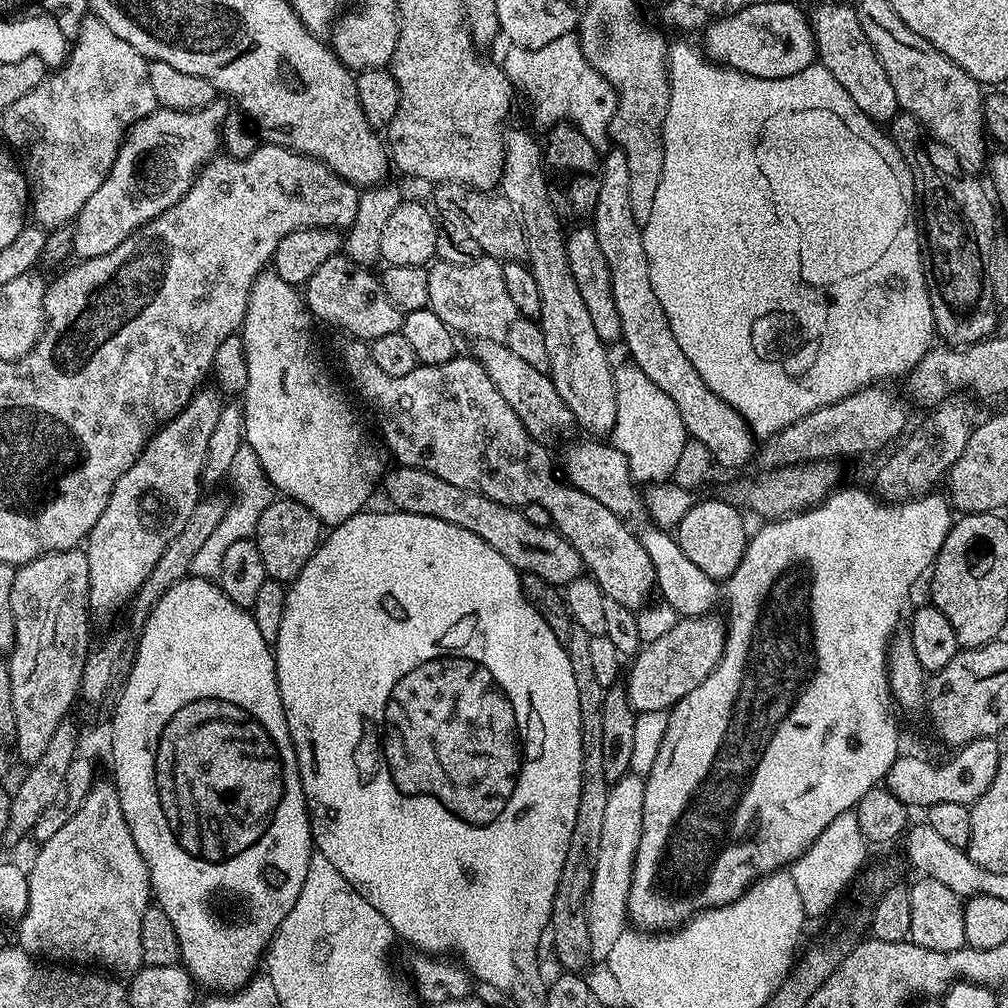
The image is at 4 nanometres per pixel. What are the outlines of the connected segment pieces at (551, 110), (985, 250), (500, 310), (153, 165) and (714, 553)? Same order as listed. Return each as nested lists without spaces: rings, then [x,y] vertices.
[[[568,33],[546,46],[522,48],[511,45],[506,50],[502,59],[504,72],[513,87],[526,92],[534,102],[535,112],[544,116],[540,120],[544,128],[571,121],[599,154],[607,152],[617,96],[610,84],[586,62],[579,37]]]
[[[897,114],[890,121],[890,135],[912,172],[919,203],[924,203],[922,244],[930,273],[928,293],[935,331],[948,346],[976,344],[997,331],[998,305],[994,290],[986,281],[988,255],[998,232],[997,205],[989,189],[972,177],[975,175],[961,164],[954,150],[935,140],[922,122]]]
[[[485,255],[469,264],[455,264],[437,259],[428,268],[428,307],[434,314],[438,314],[438,318],[442,318],[442,322],[446,322],[446,326],[451,328],[453,333],[461,337],[476,336],[477,341],[507,341],[510,322],[516,320],[518,313],[510,293],[506,291],[506,281],[502,278],[503,269],[504,264],[501,261]]]
[[[217,98],[205,108],[192,111],[157,107],[156,111],[133,124],[114,158],[114,166],[110,166],[106,182],[102,182],[102,186],[94,190],[92,197],[86,201],[86,206],[82,206],[82,210],[76,216],[72,256],[80,260],[89,260],[102,254],[110,254],[114,246],[122,246],[122,242],[126,242],[130,234],[138,232],[143,224],[158,218],[158,214],[170,210],[174,202],[183,198],[204,165],[221,151],[220,127],[228,117],[229,111],[229,105],[223,99]]]
[[[725,500],[693,503],[686,518],[682,518],[680,525],[674,529],[675,538],[682,546],[682,554],[686,554],[686,558],[690,558],[690,562],[694,562],[702,574],[717,582],[723,582],[734,574],[738,562],[742,562],[750,539],[750,528],[744,525],[740,517],[741,509],[735,503]]]

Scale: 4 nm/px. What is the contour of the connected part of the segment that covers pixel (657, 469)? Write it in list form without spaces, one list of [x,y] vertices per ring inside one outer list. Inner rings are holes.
[[[631,362],[617,363],[612,377],[616,391],[616,425],[610,433],[611,443],[626,454],[633,480],[667,481],[674,466],[678,466],[682,446],[686,446],[690,438],[682,414],[678,414],[678,406],[674,406],[674,398],[650,382],[640,367]]]

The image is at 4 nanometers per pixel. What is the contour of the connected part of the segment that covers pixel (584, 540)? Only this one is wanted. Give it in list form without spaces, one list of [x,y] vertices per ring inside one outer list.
[[[355,338],[345,341],[340,348],[344,368],[348,371],[357,394],[376,415],[376,424],[384,435],[383,447],[392,451],[392,456],[396,459],[393,461],[397,465],[424,468],[454,486],[462,486],[462,490],[481,492],[486,498],[517,510],[530,503],[540,503],[550,514],[551,527],[563,534],[574,546],[574,550],[578,550],[583,567],[604,591],[605,596],[614,598],[614,602],[622,602],[622,606],[633,610],[643,608],[653,599],[656,588],[654,562],[650,562],[646,550],[642,550],[639,535],[625,521],[619,520],[610,510],[606,510],[606,506],[602,506],[598,498],[561,482],[558,476],[556,481],[552,464],[548,461],[548,452],[544,449],[547,447],[541,441],[535,440],[526,430],[526,426],[522,426],[518,414],[514,414],[506,398],[498,394],[494,382],[490,382],[486,370],[482,370],[475,355],[457,354],[441,364],[420,364],[410,370],[410,374],[394,378],[378,370],[378,366],[372,361],[371,347],[365,341]]]

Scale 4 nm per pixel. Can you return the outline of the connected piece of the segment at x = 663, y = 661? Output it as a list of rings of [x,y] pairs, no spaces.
[[[705,614],[677,619],[674,630],[643,645],[631,661],[632,669],[626,672],[626,691],[633,710],[638,714],[668,712],[678,701],[686,698],[694,686],[702,686],[722,658],[725,635],[725,621],[721,617],[719,620],[716,614]]]

